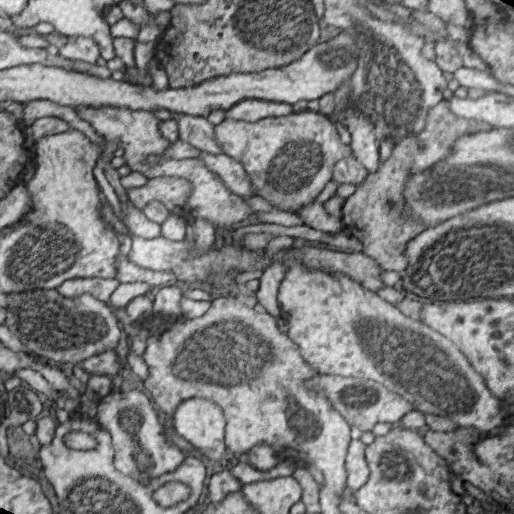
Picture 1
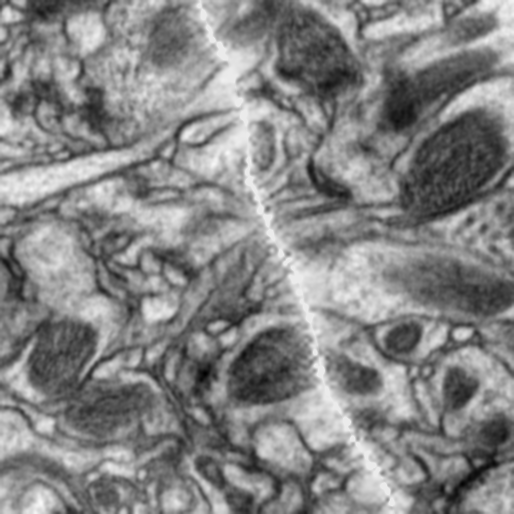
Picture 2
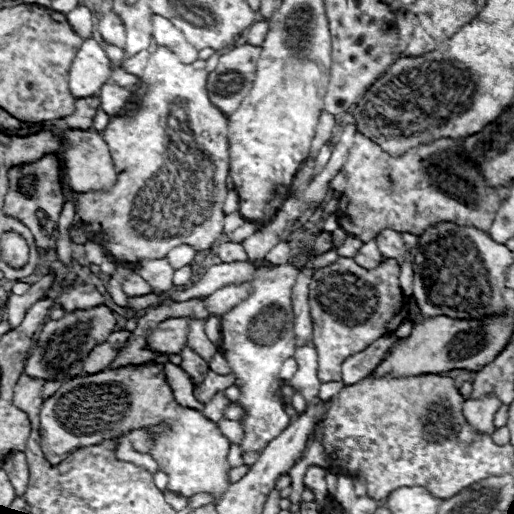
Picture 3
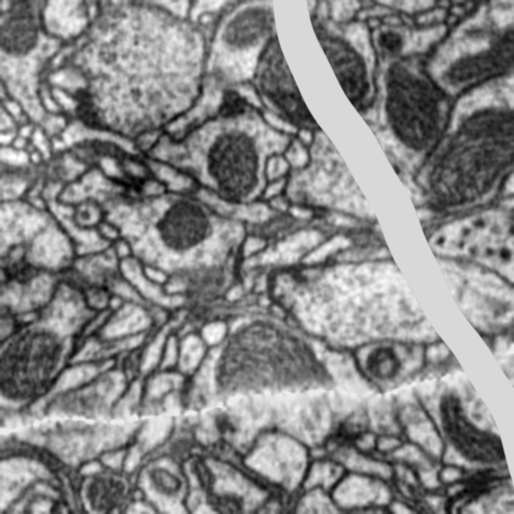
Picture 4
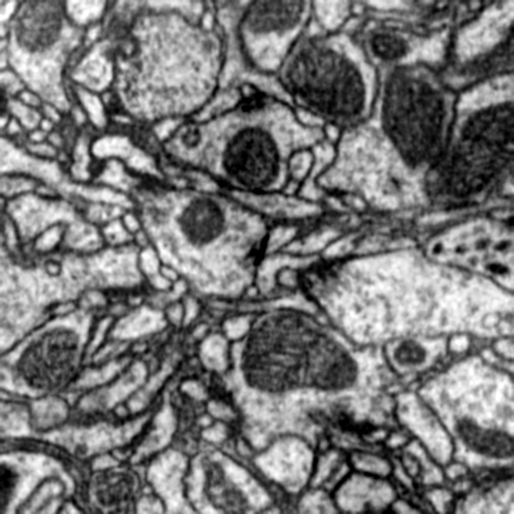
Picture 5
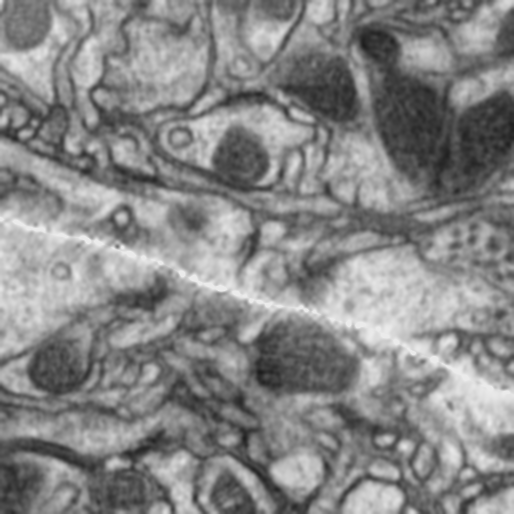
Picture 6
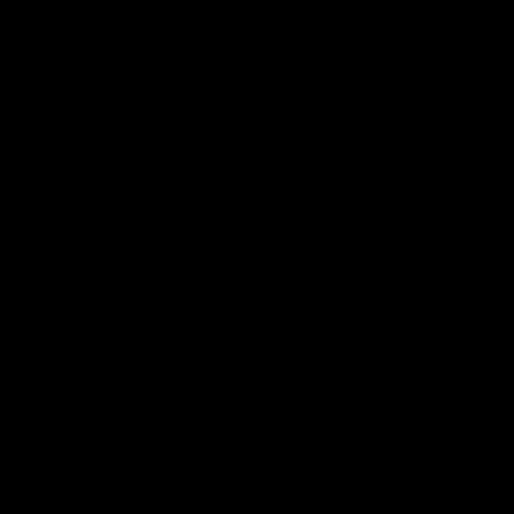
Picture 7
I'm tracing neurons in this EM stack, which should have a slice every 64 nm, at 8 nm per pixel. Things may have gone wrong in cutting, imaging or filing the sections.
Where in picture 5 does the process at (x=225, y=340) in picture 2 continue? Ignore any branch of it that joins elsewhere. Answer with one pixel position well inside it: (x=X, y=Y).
(x=234, y=328)

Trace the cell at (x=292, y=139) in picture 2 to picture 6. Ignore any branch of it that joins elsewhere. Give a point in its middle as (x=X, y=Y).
(x=293, y=162)

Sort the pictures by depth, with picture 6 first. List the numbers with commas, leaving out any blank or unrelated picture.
6, 5, 4, 3, 2, 1

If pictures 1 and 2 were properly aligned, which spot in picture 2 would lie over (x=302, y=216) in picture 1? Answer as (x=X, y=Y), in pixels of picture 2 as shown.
(x=274, y=194)

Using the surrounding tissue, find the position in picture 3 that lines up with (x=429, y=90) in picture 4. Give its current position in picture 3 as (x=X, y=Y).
(x=475, y=160)

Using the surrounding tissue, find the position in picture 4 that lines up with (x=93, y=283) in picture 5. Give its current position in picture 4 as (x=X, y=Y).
(x=70, y=291)

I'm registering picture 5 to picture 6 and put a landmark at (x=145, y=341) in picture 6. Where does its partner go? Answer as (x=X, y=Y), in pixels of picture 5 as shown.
(x=135, y=337)

